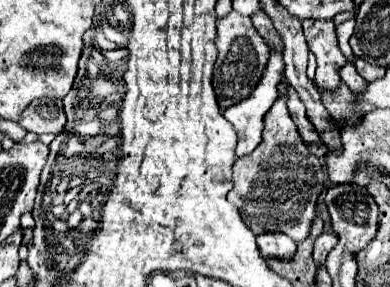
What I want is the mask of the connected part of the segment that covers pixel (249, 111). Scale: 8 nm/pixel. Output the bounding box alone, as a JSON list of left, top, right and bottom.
[224,50,284,156]

